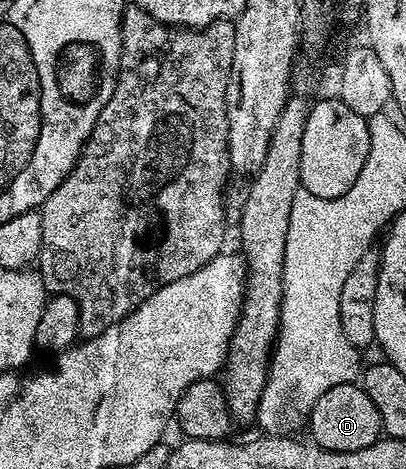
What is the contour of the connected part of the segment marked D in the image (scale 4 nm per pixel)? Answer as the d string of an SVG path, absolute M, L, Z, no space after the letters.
M343 383L331 387L331 391L323 391L309 412L308 429L308 436L320 449L348 453L363 451L363 447L371 447L371 443L381 440L383 436L379 410L367 391L357 383Z

